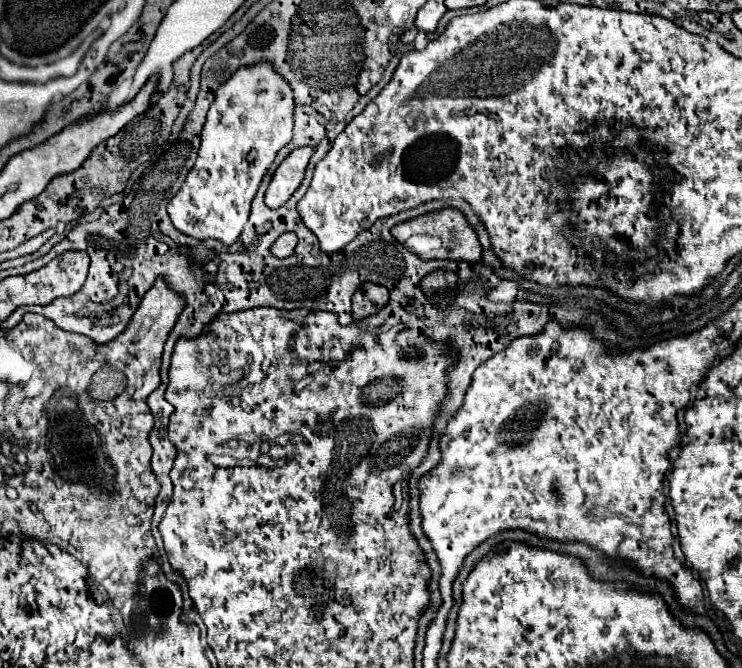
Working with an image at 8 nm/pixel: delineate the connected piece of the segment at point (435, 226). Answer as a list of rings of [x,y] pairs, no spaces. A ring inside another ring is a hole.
[[[441,209],[433,215],[417,217],[399,223],[391,229],[391,235],[401,245],[405,245],[405,241],[415,233],[439,237],[443,243],[439,255],[443,255],[443,259],[467,261],[467,263],[481,261],[481,245],[477,241],[475,231],[469,227],[465,217],[455,209]]]

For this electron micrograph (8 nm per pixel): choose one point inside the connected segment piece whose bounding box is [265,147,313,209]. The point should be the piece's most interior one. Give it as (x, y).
(290, 173)

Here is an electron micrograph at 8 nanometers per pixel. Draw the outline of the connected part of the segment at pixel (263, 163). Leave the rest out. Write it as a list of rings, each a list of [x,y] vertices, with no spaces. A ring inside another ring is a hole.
[[[269,63],[239,67],[231,79],[217,89],[201,133],[201,147],[195,167],[189,171],[179,193],[167,203],[167,213],[175,229],[195,239],[217,239],[223,241],[223,245],[233,245],[247,223],[249,207],[263,175],[271,167],[277,151],[291,141],[291,129],[293,99],[289,85],[271,69]]]

